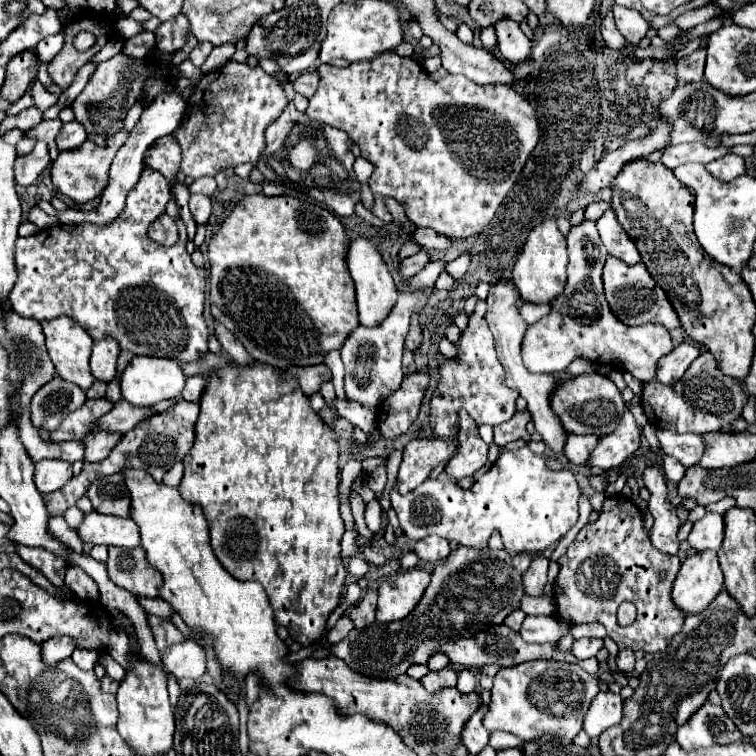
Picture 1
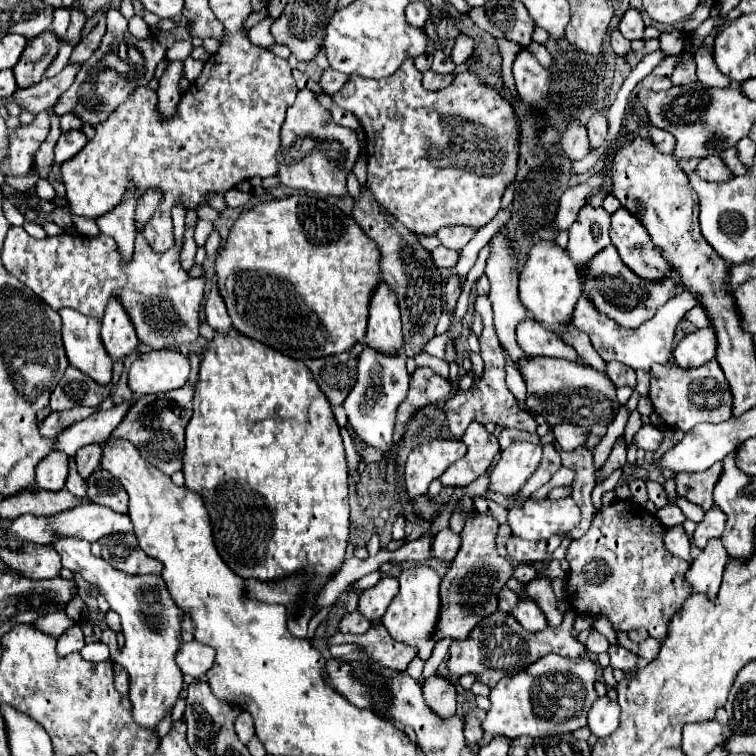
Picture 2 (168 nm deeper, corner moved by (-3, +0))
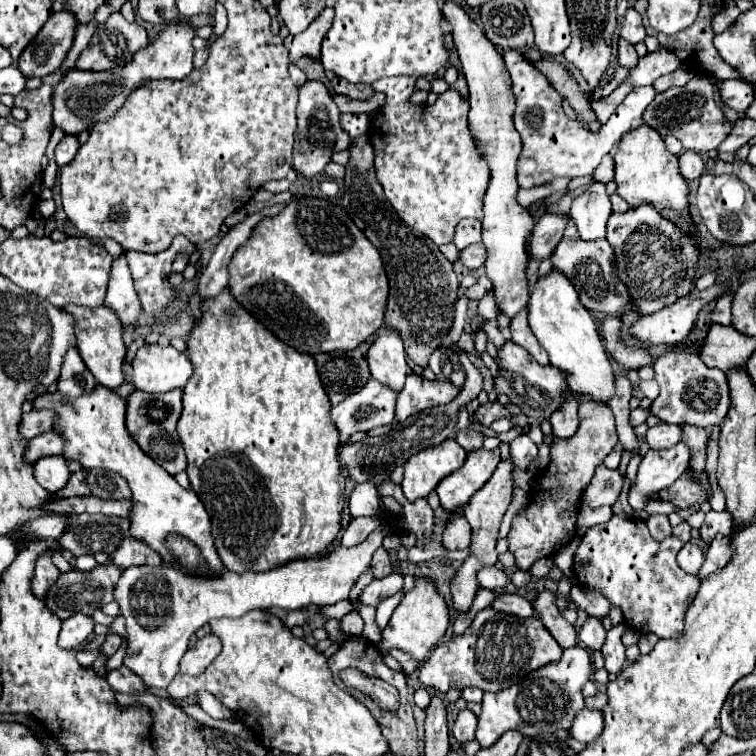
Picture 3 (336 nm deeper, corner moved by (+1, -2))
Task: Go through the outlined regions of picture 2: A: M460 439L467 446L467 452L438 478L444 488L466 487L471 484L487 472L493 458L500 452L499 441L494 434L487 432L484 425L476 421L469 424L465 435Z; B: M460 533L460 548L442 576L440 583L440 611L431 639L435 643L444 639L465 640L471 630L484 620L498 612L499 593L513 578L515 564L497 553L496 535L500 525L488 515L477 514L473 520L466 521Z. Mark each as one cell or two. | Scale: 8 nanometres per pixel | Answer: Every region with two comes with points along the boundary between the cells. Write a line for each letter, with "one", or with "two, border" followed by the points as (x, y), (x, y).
A: one
B: one

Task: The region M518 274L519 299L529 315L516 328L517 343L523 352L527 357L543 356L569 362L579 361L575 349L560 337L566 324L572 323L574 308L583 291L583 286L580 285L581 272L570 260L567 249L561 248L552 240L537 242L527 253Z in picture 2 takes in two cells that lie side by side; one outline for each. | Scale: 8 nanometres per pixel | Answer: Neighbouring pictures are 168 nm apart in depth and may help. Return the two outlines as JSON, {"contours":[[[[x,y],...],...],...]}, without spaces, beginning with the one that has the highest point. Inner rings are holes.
{"contours":[[[[552,240],[537,242],[527,253],[518,274],[519,299],[528,310],[528,315],[554,335],[561,335],[566,324],[572,323],[574,308],[583,291],[583,286],[580,285],[581,272],[570,260],[567,249],[561,248]]],[[[530,316],[518,324],[516,339],[527,357],[543,356],[569,362],[579,361],[575,349],[570,344],[566,344],[560,335],[554,335]]]]}

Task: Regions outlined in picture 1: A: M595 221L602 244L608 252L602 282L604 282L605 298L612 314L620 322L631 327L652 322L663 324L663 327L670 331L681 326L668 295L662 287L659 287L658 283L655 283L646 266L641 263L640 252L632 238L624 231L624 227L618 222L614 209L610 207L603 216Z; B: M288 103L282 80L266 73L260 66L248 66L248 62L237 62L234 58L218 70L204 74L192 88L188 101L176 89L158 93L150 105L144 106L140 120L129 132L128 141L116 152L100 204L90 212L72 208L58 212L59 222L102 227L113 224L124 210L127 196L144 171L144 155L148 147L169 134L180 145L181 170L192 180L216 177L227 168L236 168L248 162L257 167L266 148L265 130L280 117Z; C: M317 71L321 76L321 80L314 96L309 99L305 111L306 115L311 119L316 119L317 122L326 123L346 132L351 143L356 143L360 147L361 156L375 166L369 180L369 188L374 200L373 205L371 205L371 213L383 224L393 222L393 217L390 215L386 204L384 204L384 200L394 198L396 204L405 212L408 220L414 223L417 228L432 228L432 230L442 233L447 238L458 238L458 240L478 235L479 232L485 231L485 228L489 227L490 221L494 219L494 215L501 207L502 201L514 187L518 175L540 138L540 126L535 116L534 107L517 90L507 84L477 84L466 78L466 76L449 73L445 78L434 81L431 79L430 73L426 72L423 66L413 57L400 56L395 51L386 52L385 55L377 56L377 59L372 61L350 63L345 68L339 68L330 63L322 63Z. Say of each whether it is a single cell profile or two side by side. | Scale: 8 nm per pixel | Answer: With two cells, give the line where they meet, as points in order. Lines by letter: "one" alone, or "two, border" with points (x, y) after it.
A: two, border (608, 255), (614, 255), (628, 264), (640, 263)
B: two, border (186, 100), (182, 117), (172, 133)
C: one

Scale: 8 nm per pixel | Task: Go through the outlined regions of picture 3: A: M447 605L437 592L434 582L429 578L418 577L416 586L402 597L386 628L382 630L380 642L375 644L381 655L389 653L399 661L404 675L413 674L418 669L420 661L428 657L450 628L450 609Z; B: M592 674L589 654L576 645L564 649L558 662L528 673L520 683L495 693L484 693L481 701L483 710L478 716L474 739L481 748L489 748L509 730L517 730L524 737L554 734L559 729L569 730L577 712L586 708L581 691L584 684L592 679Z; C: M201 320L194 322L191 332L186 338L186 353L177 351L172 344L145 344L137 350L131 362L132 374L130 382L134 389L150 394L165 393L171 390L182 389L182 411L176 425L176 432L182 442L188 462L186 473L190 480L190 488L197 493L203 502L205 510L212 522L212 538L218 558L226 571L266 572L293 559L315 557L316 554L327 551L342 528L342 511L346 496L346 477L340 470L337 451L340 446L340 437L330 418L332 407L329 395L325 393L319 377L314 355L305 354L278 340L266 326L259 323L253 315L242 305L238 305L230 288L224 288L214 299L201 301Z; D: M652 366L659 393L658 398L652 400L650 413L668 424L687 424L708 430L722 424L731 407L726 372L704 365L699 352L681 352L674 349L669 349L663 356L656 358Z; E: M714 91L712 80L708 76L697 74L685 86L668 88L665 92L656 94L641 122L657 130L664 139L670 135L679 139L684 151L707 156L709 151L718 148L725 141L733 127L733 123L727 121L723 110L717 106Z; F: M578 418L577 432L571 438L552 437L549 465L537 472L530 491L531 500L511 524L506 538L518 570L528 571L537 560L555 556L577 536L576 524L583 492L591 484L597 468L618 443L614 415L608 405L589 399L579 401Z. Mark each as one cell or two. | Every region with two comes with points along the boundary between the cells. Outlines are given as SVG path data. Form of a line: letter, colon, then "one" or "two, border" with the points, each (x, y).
A: two, border (388, 652), (391, 647), (396, 647), (409, 653), (419, 661)
B: one
C: two, border (186, 352), (186, 356), (192, 366), (192, 372), (182, 389)
D: one
E: one
F: one

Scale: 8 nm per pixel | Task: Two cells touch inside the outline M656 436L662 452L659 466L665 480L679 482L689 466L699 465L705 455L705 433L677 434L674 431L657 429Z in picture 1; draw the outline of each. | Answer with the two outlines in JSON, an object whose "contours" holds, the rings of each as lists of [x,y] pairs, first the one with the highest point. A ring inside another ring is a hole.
{"contours":[[[[657,429],[656,436],[661,452],[673,456],[685,469],[699,465],[702,455],[705,455],[708,443],[705,433],[677,434],[674,431]]],[[[665,453],[661,454],[659,466],[661,471],[663,471],[665,480],[674,483],[679,482],[686,472],[686,469],[682,467],[678,460],[675,460],[673,456],[667,456]]]]}

